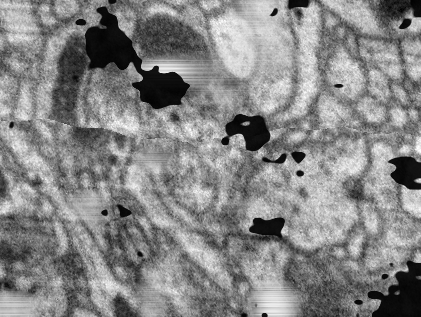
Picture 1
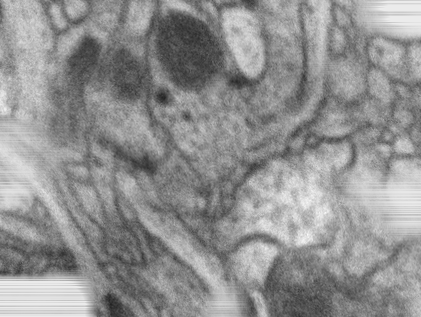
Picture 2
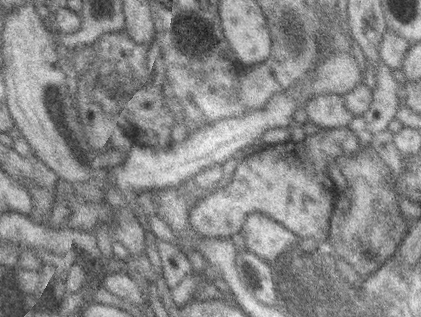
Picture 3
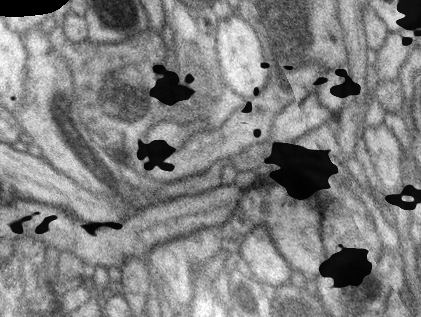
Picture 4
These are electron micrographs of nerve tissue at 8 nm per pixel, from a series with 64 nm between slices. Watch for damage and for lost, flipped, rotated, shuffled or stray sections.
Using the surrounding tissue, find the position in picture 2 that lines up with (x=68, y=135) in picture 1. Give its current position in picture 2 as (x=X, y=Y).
(x=46, y=136)

